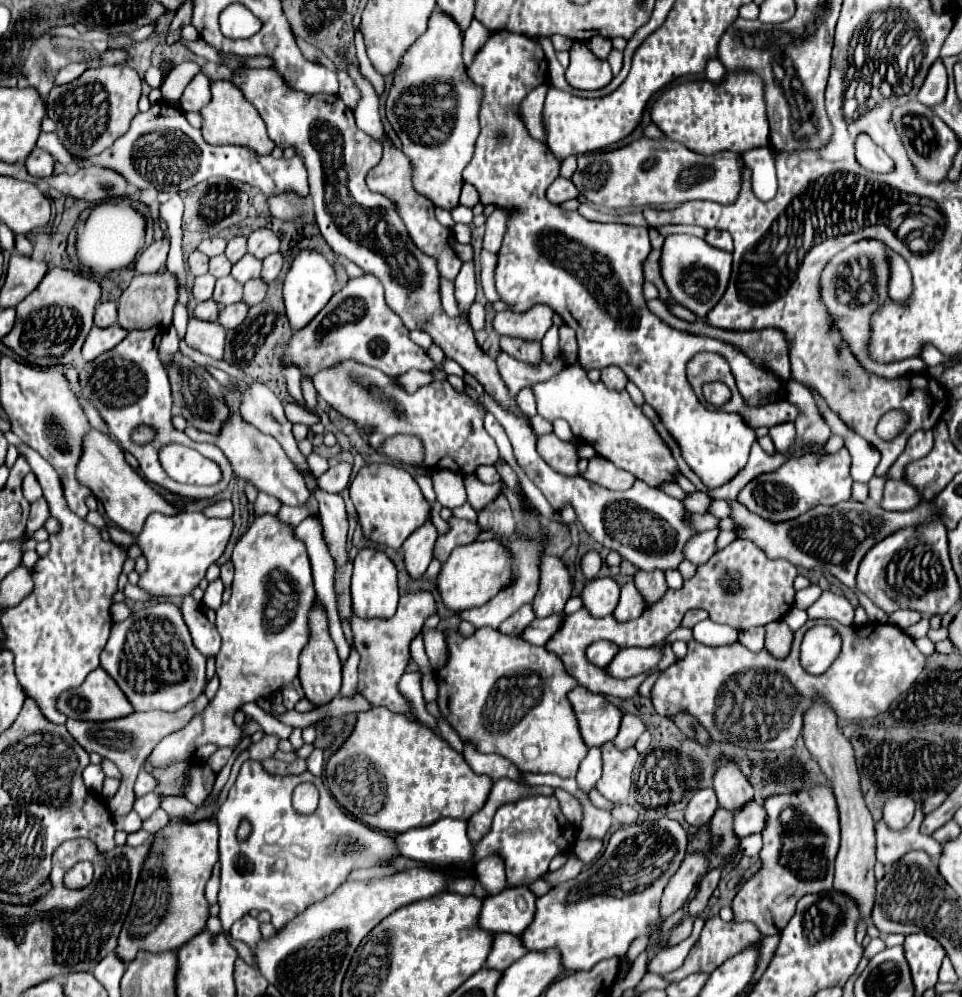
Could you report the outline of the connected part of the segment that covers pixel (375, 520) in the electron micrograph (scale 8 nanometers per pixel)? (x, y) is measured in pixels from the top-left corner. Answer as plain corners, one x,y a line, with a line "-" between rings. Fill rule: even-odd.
366,464
350,484
350,498
358,510
362,532
366,538
400,550
402,542
420,528
432,512
432,506
422,496
416,480
404,468
390,464

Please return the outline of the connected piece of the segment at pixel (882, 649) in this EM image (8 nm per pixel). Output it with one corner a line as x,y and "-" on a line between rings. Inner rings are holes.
820,620
820,624
828,624
836,628
836,632
842,638
842,650
840,656
832,662
832,666
820,674
812,676
808,674
798,660
798,650
804,638
804,628
800,628
794,636
792,654
786,660
772,658
766,650
754,654
740,642
728,644
728,646
704,646
696,642
694,638
688,642
688,654
678,664
664,670
654,688
652,688
652,704
656,712
664,718
674,718
680,712
686,712
694,716
716,742
730,742
740,748
752,748
752,750
786,750
792,748
796,738
802,730
802,714
810,704
818,698
828,702
838,718
848,720
860,720
860,718
874,718
888,710
888,706
906,692
912,682
918,678
918,674
924,668
926,656
916,648
914,640
900,632
900,628
890,624
868,624
868,626
842,626
836,620
-
718,690
720,690
720,724
716,720
718,716

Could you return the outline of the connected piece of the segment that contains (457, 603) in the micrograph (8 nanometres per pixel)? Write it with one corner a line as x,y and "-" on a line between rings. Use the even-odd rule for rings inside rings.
494,540
458,546
456,550
452,550
452,554
442,564
442,570
436,576
436,586
444,606
456,614
462,610
482,606
510,582
512,582
512,568
508,548
500,546
500,542

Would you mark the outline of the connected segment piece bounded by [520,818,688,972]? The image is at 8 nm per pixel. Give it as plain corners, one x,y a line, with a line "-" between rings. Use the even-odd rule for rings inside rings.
656,820
654,824
636,824
622,826
610,836
610,842
604,854
590,866
586,866
578,878
562,882
554,886
546,896
536,900
536,914
532,924
522,932
520,940
530,952
544,952
550,948
558,948
560,964
566,972
590,970
604,958
622,958
628,952
628,946
638,936
650,936
648,924
660,918
660,896
664,892
666,882
674,876
686,856
688,836
684,828
676,820

